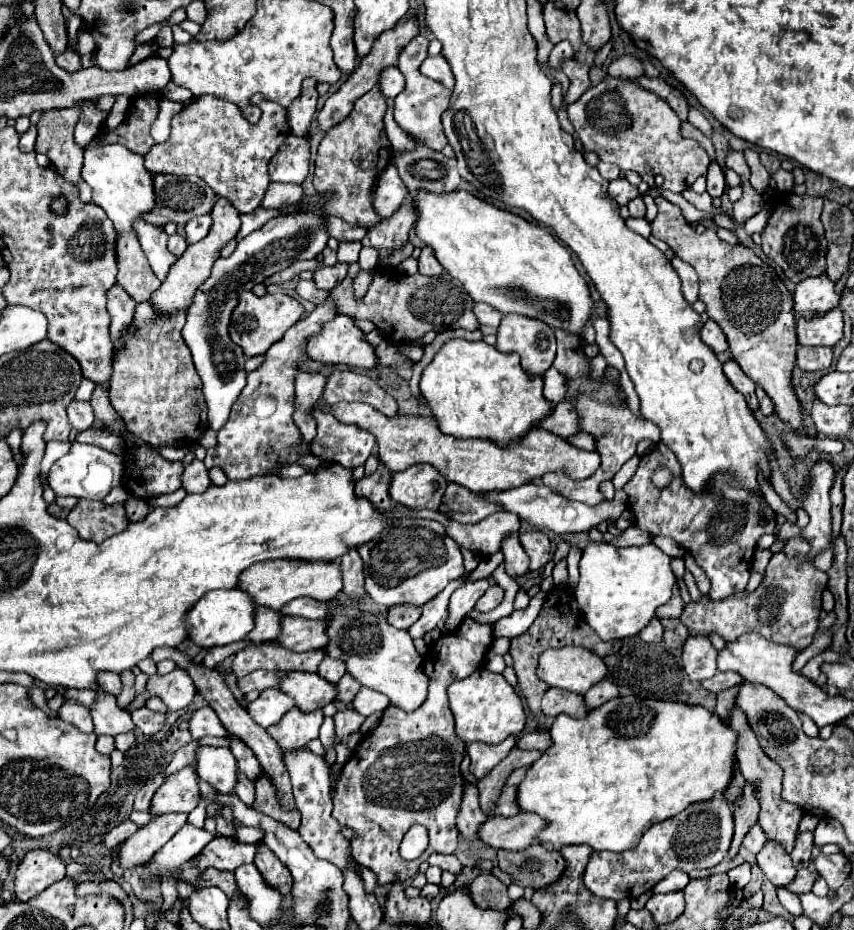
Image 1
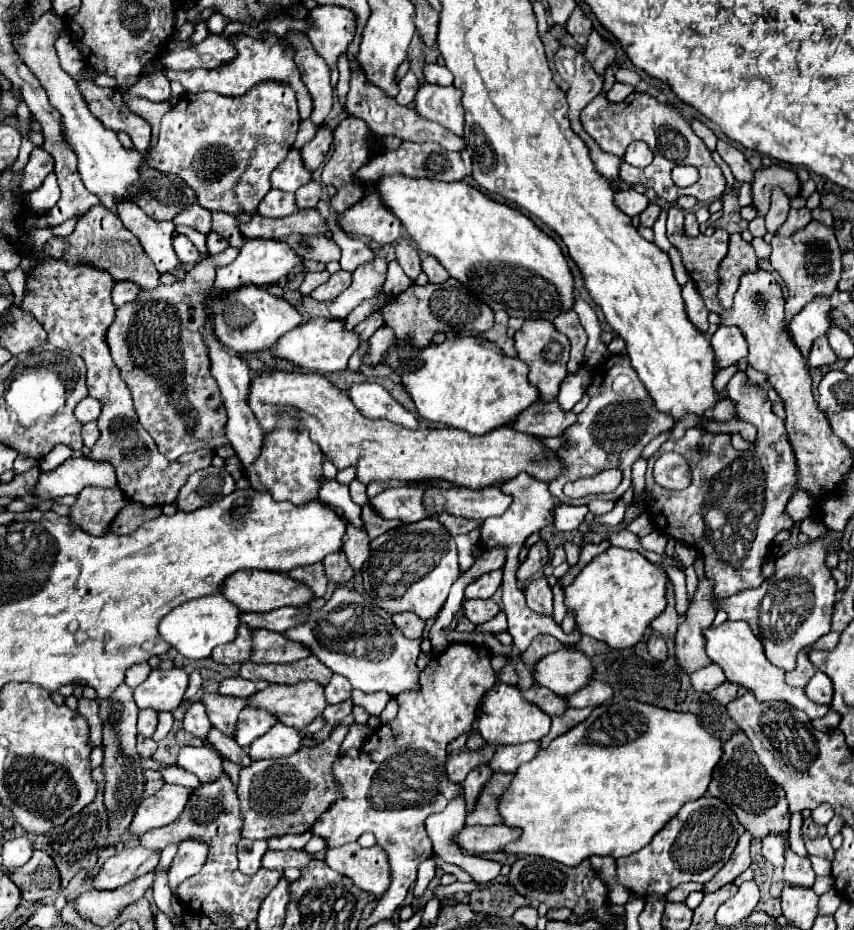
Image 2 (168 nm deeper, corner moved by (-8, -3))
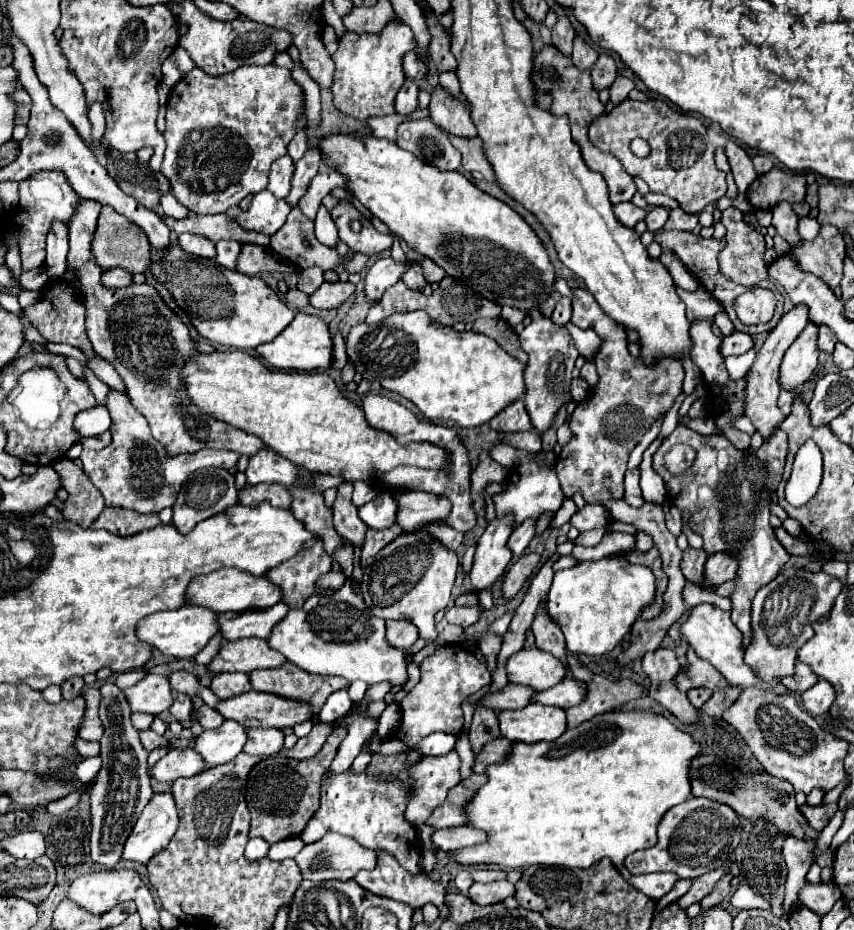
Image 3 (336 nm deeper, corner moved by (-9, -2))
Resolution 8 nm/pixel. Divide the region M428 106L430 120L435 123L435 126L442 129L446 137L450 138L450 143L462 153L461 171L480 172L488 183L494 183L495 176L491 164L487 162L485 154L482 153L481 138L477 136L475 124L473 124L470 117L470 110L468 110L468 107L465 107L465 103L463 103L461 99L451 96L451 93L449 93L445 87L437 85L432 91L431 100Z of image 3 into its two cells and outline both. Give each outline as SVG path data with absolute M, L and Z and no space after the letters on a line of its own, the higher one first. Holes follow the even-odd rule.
M437 85L432 91L428 105L429 118L435 126L446 130L456 137L472 138L477 136L475 124L470 117L470 110L465 103L451 93L445 87Z
M442 130L442 132L446 134L446 137L450 138L450 143L462 153L461 171L477 171L483 174L484 179L488 181L488 183L495 182L491 164L487 162L485 154L482 153L482 141L480 137L456 137L456 135L452 135L452 133L449 133L446 130Z

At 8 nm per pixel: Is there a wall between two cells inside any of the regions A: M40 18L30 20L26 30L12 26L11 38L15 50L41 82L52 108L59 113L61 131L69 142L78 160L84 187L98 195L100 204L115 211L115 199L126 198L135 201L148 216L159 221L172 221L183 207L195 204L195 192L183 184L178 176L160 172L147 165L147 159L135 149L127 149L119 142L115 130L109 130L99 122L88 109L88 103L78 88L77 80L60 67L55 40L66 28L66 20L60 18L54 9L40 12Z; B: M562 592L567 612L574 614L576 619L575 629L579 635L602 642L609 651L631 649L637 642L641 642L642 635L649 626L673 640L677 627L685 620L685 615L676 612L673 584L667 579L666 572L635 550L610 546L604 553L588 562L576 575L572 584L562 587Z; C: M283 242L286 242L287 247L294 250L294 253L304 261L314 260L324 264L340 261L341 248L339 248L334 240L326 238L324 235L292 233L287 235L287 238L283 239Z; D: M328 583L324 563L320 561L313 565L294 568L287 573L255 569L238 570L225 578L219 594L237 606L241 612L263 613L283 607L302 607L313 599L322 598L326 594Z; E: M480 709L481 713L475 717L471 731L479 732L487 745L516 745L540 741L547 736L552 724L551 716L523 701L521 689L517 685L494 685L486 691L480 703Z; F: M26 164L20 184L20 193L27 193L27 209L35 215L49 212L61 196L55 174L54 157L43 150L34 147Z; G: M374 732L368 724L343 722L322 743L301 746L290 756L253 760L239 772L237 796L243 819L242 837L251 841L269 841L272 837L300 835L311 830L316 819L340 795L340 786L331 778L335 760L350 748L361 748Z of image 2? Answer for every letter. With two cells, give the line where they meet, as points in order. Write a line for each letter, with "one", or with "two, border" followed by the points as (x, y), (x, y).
A: two, border (145, 157), (140, 162), (138, 178), (132, 186), (136, 195), (135, 200)
B: two, border (667, 579), (665, 607), (650, 625)
C: one
D: two, border (286, 573), (302, 582), (312, 592), (314, 598)
E: one
F: two, border (54, 170), (43, 180), (37, 189), (27, 193)
G: two, border (348, 723), (348, 730), (339, 748), (339, 756)

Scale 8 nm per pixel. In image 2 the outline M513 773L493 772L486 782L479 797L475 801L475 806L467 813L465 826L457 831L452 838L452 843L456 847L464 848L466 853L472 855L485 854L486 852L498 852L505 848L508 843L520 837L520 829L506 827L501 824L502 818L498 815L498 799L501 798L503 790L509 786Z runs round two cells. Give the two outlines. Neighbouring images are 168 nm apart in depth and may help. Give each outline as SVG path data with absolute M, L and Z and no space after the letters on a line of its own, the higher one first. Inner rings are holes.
M493 772L486 782L475 806L467 813L465 825L470 826L494 826L501 824L502 818L498 815L498 799L503 790L509 786L513 773Z
M502 824L494 826L464 826L452 838L456 847L464 848L466 853L472 855L498 852L508 843L520 837L520 829L506 827Z

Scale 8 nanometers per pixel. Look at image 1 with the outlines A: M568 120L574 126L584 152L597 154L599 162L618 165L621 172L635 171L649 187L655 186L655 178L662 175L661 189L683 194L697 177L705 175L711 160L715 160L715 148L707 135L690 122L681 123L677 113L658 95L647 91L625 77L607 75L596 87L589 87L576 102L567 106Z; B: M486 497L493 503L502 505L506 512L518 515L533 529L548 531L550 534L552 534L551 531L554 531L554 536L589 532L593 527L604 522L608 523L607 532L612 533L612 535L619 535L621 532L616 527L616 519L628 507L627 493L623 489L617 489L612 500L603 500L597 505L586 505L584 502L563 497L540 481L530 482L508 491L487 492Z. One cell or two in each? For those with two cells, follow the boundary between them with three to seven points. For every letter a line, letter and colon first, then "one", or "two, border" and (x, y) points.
A: two, border (681, 123), (679, 127), (680, 133), (685, 137), (693, 138), (711, 159)
B: one

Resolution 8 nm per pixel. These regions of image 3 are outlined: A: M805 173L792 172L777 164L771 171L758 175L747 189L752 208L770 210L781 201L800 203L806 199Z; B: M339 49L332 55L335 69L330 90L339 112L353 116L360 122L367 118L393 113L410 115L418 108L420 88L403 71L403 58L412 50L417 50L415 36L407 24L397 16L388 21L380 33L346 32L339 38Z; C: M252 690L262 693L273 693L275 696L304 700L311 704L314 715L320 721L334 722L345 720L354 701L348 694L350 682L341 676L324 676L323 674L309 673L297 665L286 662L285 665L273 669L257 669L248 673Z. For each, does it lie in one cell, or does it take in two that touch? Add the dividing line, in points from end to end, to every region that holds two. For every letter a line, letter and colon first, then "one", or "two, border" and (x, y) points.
A: one
B: two, border (406, 78), (396, 92), (393, 103), (395, 112)
C: two, border (347, 688), (335, 690), (324, 701), (317, 715)

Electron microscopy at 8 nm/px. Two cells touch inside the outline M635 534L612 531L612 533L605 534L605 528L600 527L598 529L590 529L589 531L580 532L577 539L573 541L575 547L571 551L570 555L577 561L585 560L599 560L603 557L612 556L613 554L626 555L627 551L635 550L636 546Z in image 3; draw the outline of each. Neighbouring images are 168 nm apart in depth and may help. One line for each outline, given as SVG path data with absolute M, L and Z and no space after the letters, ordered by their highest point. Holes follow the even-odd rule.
M604 527L590 529L589 531L580 532L579 536L573 541L573 543L575 546L595 547L595 545L598 545L600 541L602 541L603 536L605 535Z
M612 531L609 535L603 536L602 541L595 547L575 546L570 555L577 561L599 560L613 554L626 555L627 551L635 550L635 534Z

